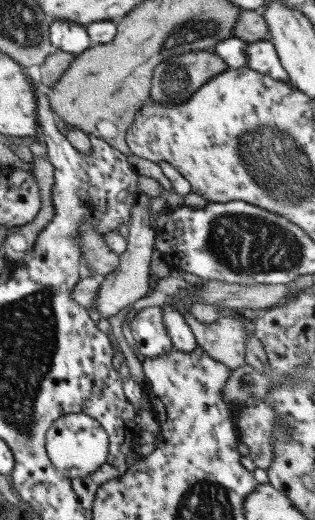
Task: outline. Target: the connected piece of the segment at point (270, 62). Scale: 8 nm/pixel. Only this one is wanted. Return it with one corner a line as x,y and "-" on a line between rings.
258,40
247,43
244,55
246,55
246,66
250,69
256,69
278,82
288,83
288,73
280,65
276,49
270,41

